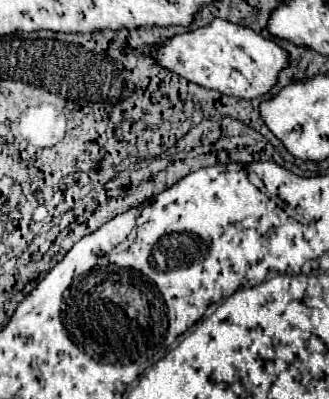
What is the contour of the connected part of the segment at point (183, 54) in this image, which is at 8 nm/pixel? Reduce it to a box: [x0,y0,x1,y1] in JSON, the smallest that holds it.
[152,18,290,100]

